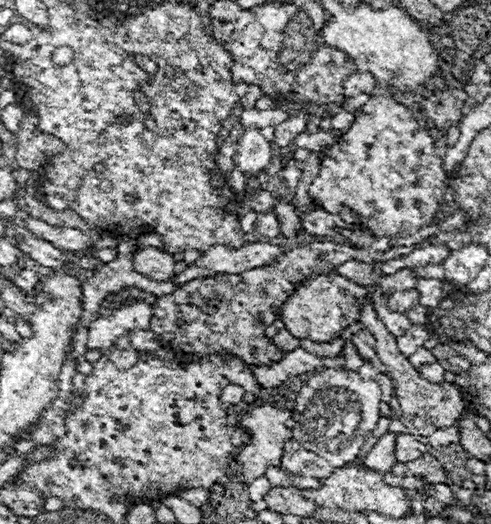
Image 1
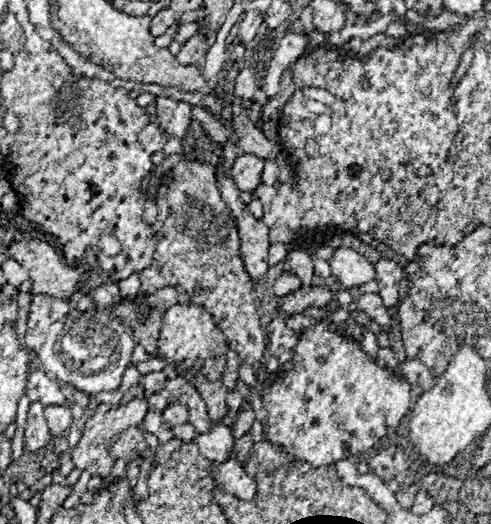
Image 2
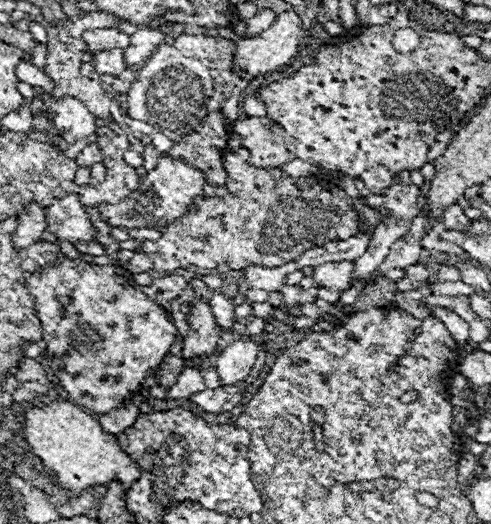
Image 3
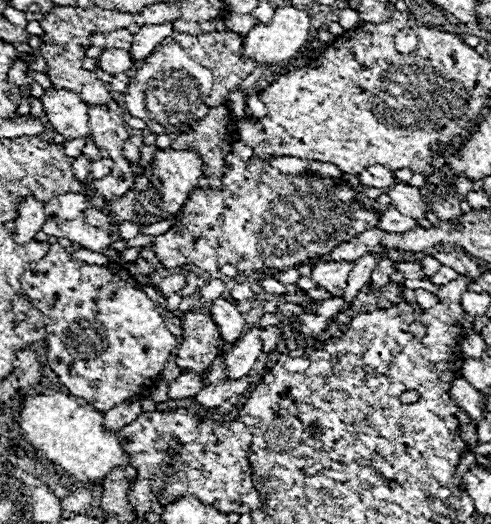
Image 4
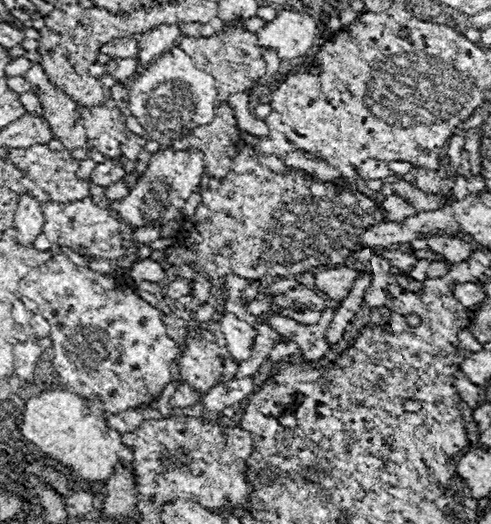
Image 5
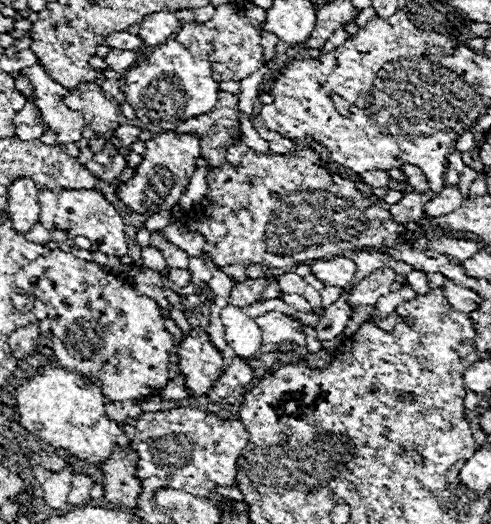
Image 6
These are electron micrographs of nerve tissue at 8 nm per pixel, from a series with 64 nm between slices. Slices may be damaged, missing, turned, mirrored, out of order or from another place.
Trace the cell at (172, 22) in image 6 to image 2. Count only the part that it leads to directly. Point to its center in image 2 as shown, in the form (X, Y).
(40, 387)

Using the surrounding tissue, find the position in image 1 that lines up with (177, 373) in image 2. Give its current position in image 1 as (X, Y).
(357, 329)

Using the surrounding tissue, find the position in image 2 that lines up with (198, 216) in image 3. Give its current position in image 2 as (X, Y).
(204, 313)

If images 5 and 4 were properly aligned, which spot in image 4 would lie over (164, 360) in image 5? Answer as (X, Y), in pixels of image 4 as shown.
(161, 352)

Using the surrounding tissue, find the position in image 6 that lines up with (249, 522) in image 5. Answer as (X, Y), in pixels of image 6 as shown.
(246, 514)

